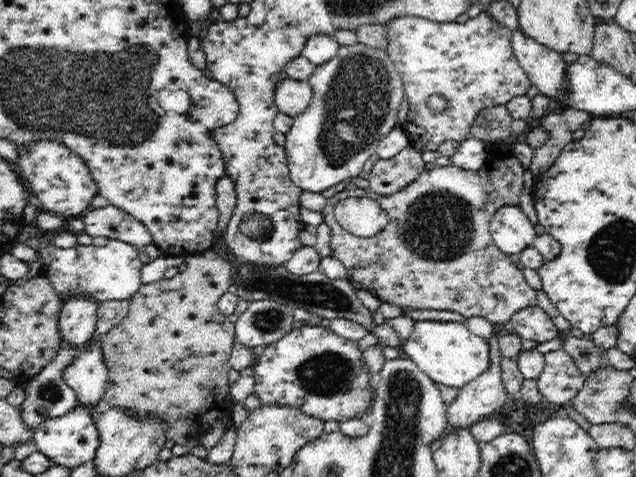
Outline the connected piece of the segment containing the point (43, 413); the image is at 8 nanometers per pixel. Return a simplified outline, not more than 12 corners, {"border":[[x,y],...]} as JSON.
{"border":[[80,347],[61,349],[27,382],[18,407],[32,432],[45,420],[78,404],[64,382],[66,366]]}

